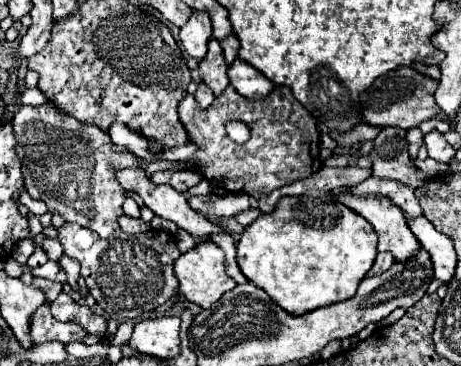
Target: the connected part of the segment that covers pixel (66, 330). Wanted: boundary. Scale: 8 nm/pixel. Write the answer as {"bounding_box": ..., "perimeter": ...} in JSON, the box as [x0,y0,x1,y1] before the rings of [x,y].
{"bounding_box":[30,303,88,345],"perimeter":[[[48,303],[40,305],[32,313],[30,335],[32,335],[32,343],[36,343],[36,345],[46,343],[46,341],[60,341],[60,343],[84,341],[84,337],[88,337],[88,333],[78,323],[62,323],[58,319],[54,319]]]}

